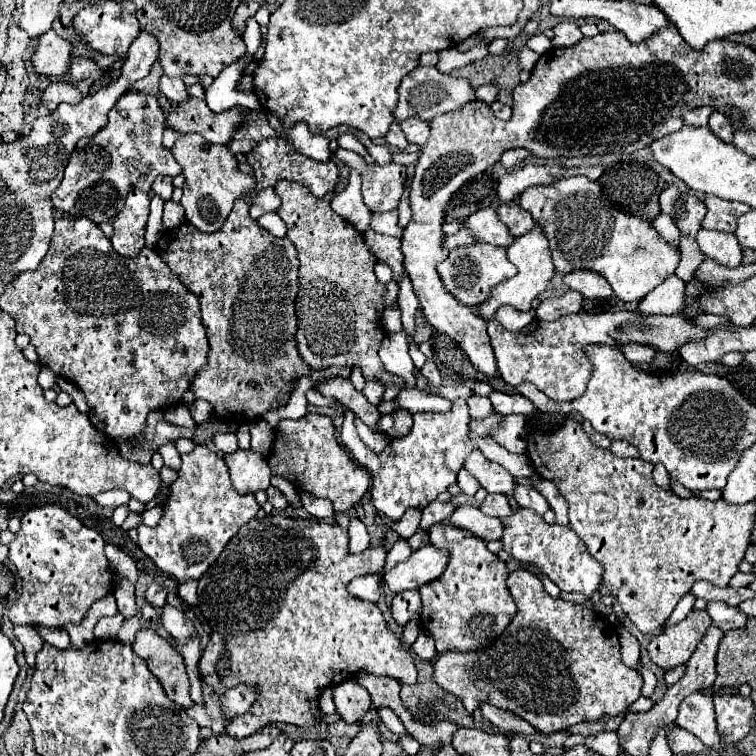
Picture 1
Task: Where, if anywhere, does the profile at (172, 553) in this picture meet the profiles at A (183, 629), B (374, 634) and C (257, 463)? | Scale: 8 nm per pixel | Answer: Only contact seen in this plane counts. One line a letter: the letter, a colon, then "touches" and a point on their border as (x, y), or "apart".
A: apart
B: touches (225, 546)
C: touches (231, 480)

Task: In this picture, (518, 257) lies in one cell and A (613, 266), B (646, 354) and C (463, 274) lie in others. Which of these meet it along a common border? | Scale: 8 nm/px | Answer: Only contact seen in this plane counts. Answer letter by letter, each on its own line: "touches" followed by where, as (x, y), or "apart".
A: touches (547, 247)
B: apart
C: touches (501, 280)

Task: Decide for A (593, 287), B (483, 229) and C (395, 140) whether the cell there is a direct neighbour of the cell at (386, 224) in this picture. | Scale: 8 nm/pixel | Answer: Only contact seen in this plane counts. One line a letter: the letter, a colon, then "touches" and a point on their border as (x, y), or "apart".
A: apart
B: apart
C: apart

